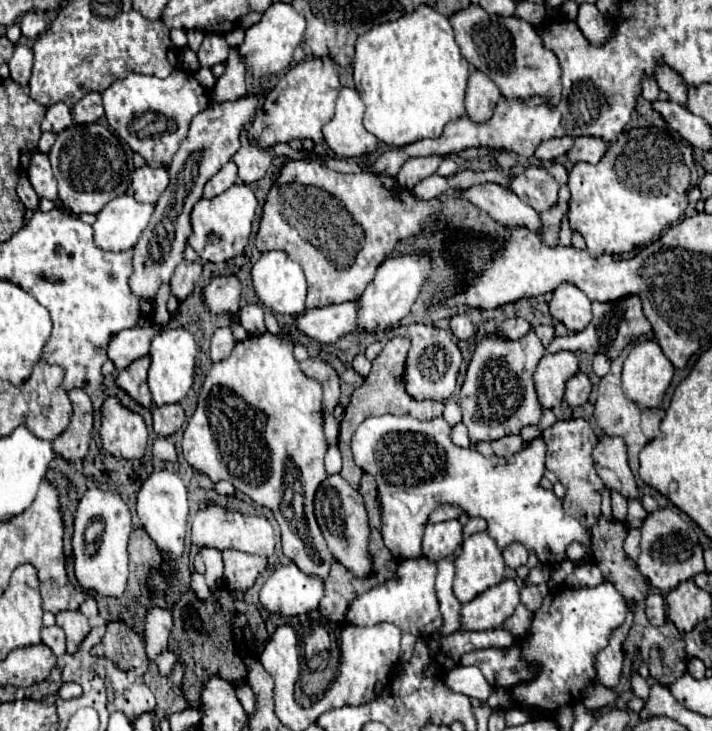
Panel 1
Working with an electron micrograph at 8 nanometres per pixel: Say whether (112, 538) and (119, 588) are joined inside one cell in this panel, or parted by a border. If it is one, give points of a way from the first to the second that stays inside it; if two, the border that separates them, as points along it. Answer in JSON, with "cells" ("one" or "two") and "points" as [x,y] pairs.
{"cells":"one","points":[[112,576]]}

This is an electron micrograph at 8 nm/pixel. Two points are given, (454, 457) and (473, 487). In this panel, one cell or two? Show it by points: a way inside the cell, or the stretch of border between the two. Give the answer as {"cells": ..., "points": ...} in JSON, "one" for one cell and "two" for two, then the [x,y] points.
{"cells":"one","points":[[457,476]]}

